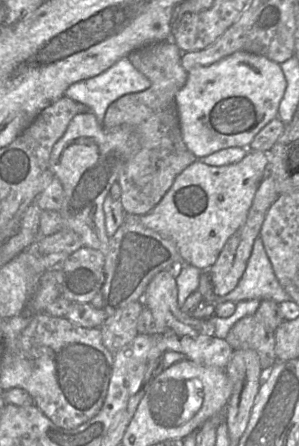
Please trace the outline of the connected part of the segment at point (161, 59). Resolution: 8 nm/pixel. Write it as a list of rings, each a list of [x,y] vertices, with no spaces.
[[[172,39],[133,50],[128,55],[129,60],[151,84],[143,91],[121,96],[106,110],[103,126],[107,129],[127,128],[138,142],[137,151],[123,164],[117,178],[121,186],[120,201],[126,213],[149,213],[170,189],[175,178],[197,161],[183,140],[176,104],[176,94],[188,77],[188,72],[181,65],[182,53]]]

